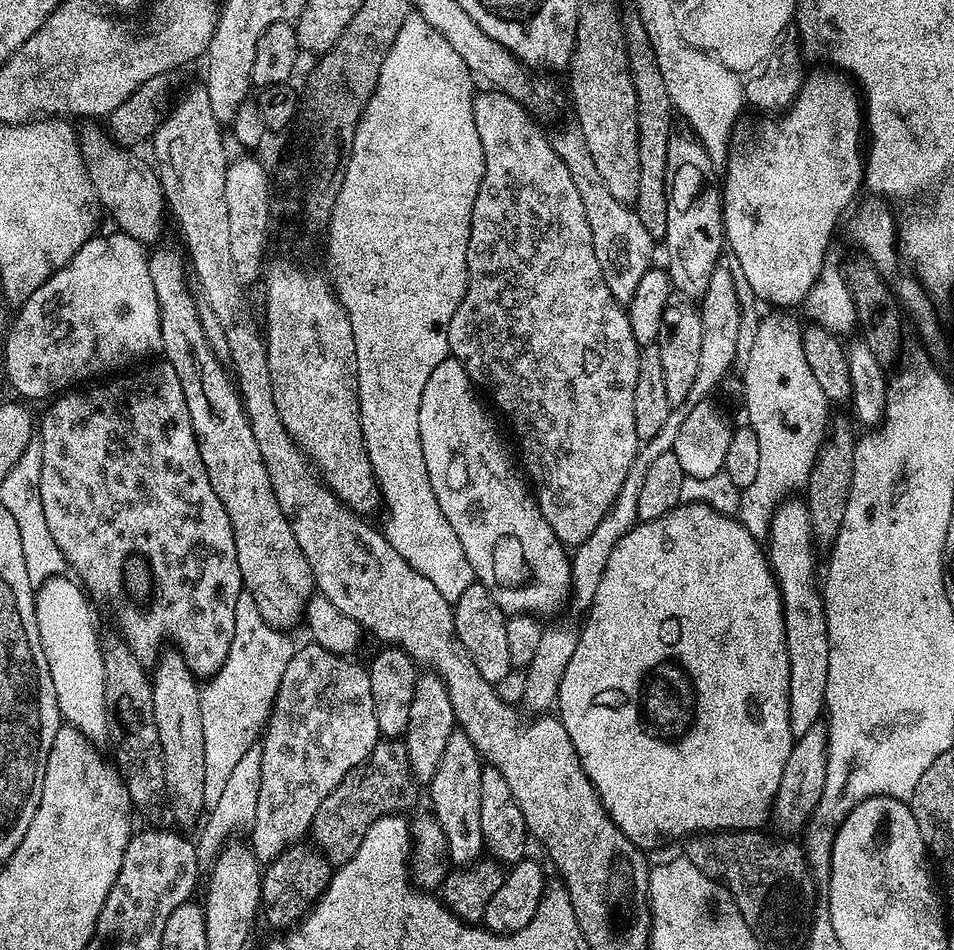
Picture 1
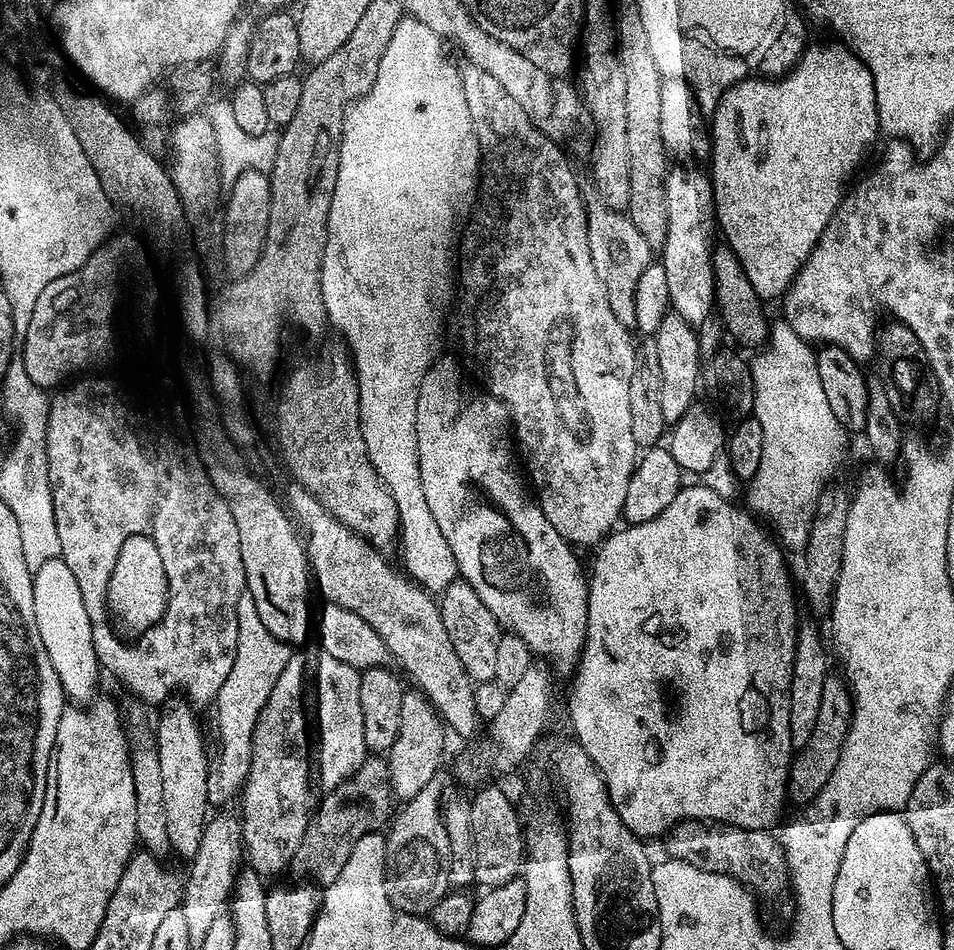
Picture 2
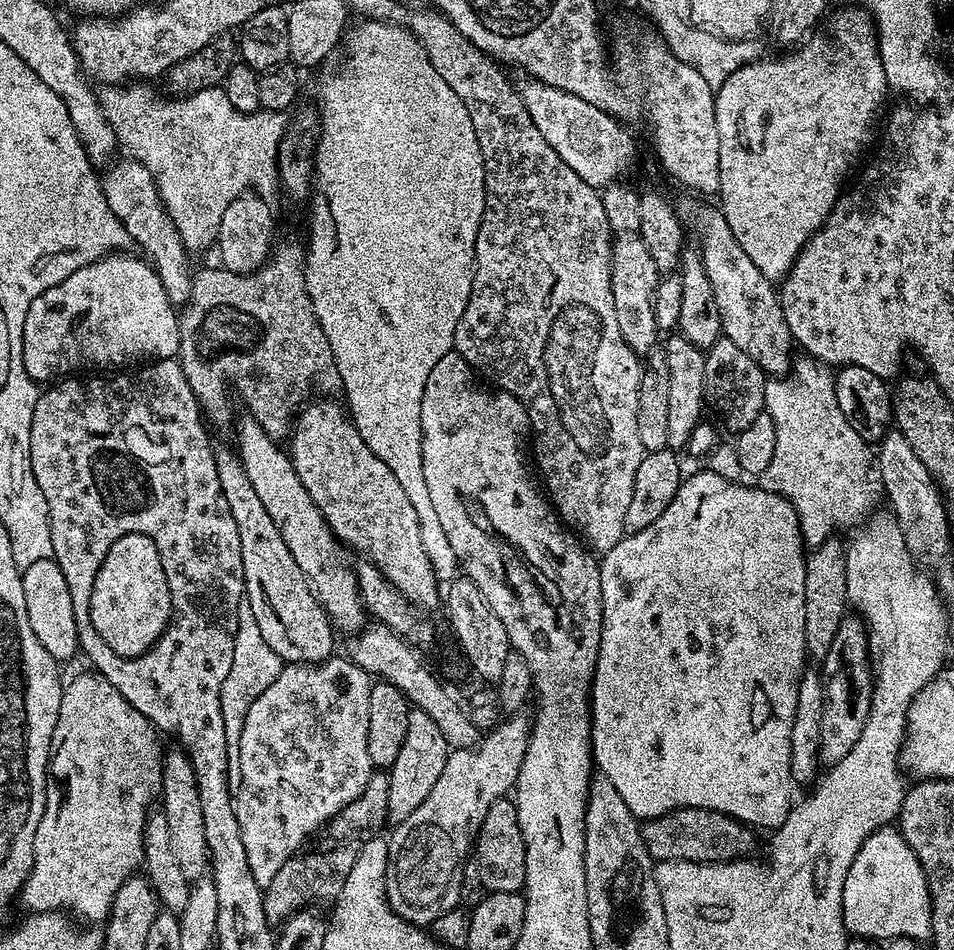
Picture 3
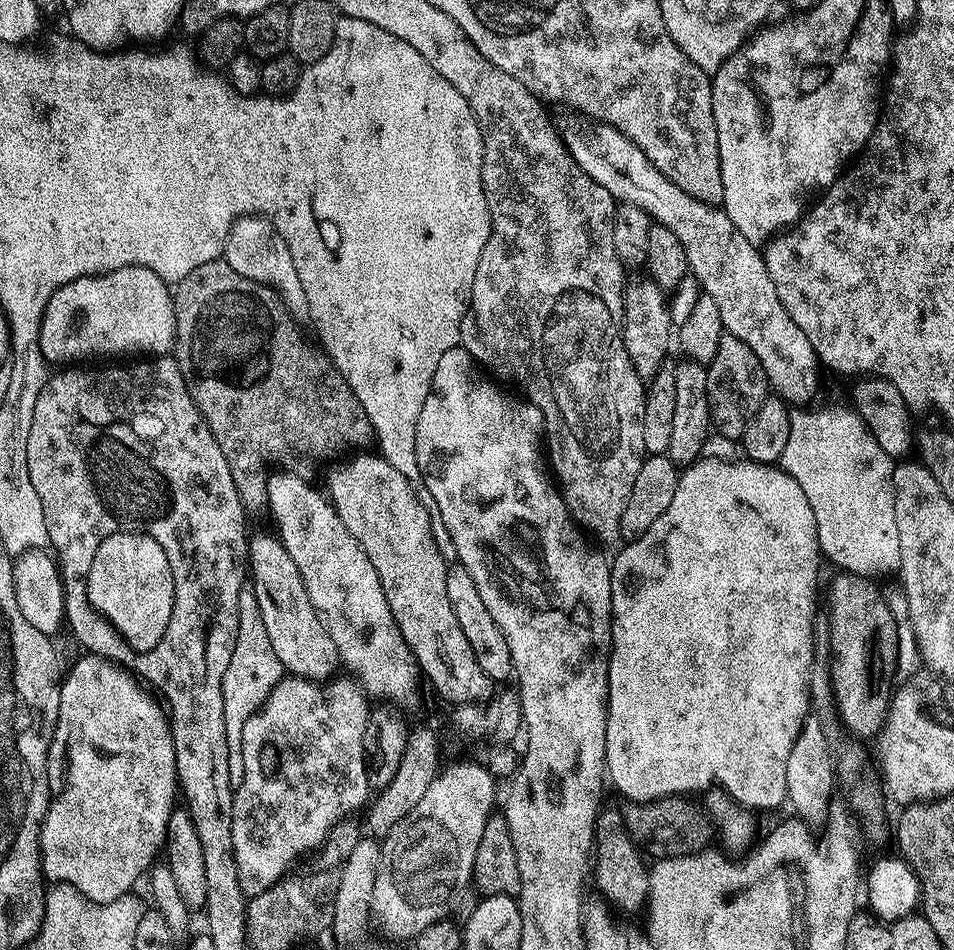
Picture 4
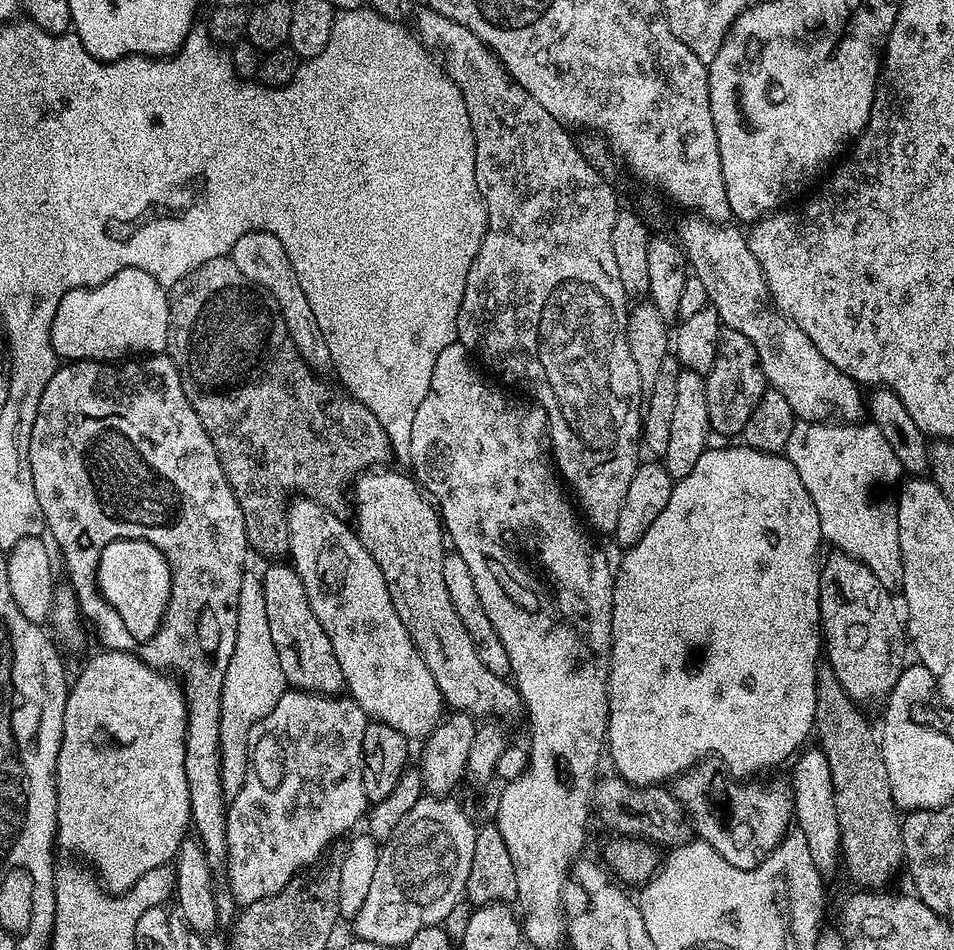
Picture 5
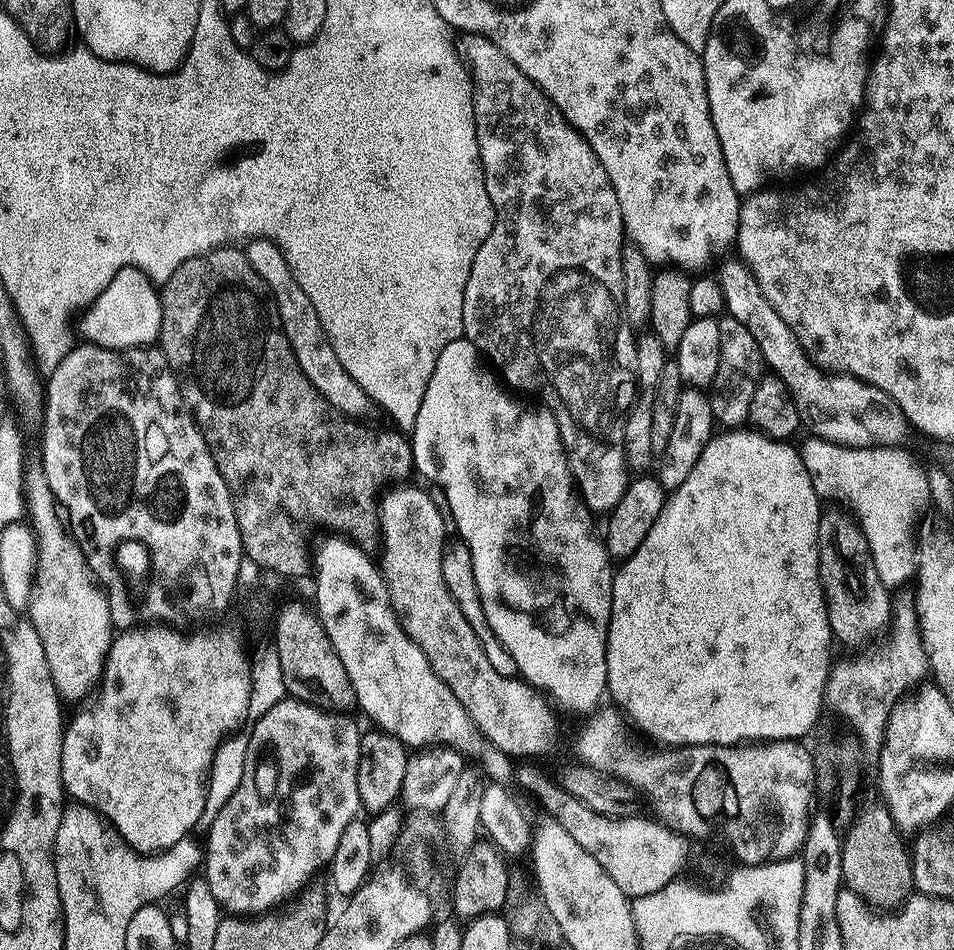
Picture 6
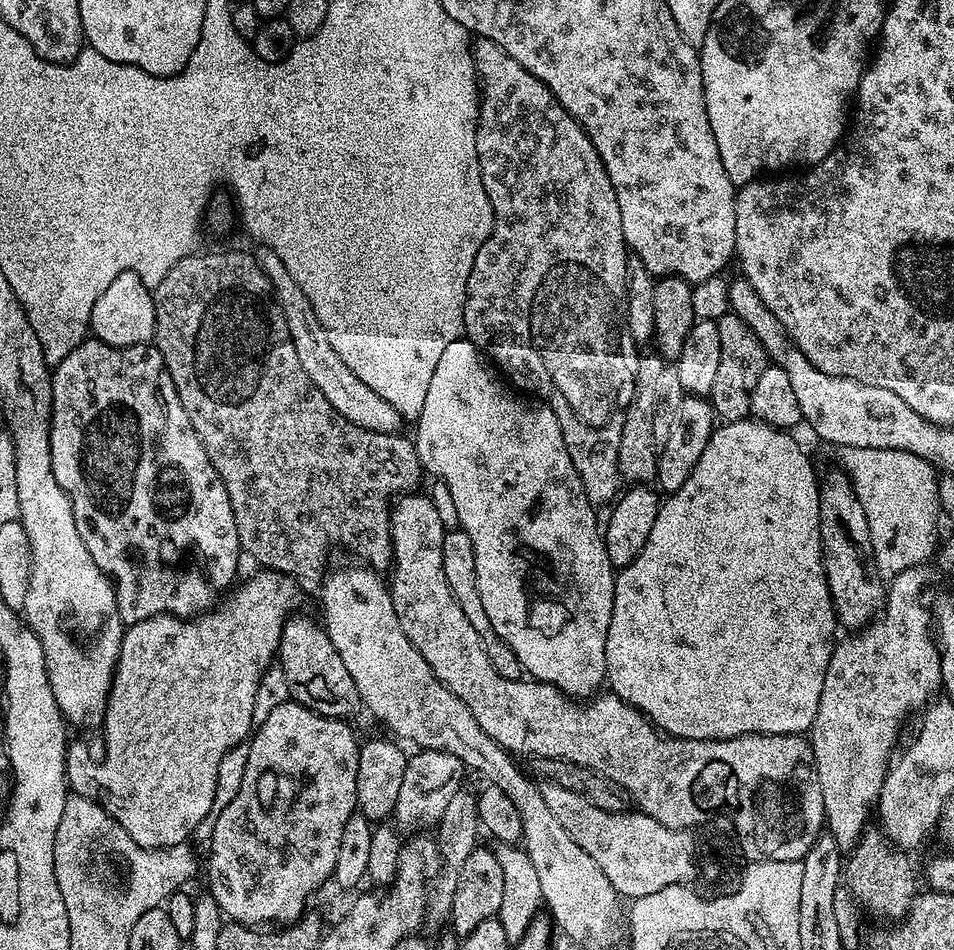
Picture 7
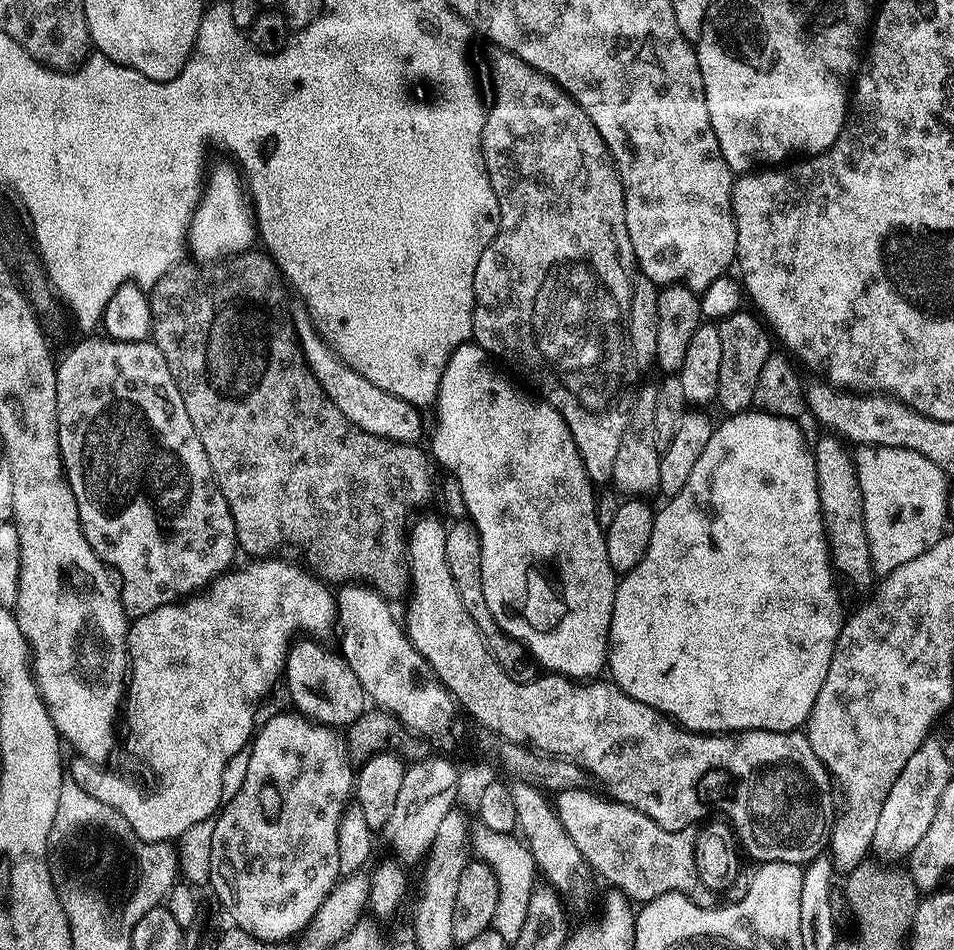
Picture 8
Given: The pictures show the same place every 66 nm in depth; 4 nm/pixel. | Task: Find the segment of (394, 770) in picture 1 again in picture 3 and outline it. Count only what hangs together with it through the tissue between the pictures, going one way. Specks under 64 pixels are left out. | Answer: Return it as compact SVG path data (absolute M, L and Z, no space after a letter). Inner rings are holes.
M373 774L366 782L366 790L354 798L318 833L316 849L309 856L297 854L274 874L274 882L263 889L264 912L276 922L283 922L298 911L307 909L311 900L334 902L347 885L348 875L358 858L360 848L370 834L376 834L388 817L388 795L390 782L387 775Z

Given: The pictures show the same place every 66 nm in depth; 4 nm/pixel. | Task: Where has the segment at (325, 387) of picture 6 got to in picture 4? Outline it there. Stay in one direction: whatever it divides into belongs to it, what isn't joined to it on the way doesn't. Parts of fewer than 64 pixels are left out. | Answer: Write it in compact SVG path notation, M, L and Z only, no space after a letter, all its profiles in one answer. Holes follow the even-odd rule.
M255 214L237 218L226 234L222 258L230 266L230 270L234 270L234 274L242 274L242 278L273 288L293 317L307 317L308 303L302 290L302 281L298 279L298 270L294 270L294 258L290 258L290 250L283 238L276 233L271 220Z

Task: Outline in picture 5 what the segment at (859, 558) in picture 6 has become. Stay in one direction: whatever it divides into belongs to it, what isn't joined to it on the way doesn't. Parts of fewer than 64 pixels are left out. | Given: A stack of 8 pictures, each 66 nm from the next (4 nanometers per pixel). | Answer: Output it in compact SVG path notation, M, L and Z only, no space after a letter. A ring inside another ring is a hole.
M839 550L829 551L820 570L820 627L826 641L826 658L838 678L842 682L842 690L857 705L876 704L887 701L892 693L894 682L900 676L902 663L900 655L906 652L906 628L902 616L896 613L893 593L888 592L874 578L874 574L860 560L847 556Z

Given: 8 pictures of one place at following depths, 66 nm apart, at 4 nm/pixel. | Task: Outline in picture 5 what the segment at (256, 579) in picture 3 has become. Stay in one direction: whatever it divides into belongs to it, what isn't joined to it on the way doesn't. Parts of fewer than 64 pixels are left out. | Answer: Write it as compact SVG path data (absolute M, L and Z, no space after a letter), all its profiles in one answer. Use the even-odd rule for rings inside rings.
M272 562L262 572L262 590L266 598L266 614L270 618L270 638L274 638L274 650L278 650L278 662L282 662L282 674L286 674L289 685L302 692L314 692L317 696L337 697L345 691L342 666L338 666L338 658L334 658L334 646L330 646L330 638L326 638L326 630L322 630L322 622L314 618L314 610L310 610L310 602L306 598L306 590L302 586L302 578L288 562Z

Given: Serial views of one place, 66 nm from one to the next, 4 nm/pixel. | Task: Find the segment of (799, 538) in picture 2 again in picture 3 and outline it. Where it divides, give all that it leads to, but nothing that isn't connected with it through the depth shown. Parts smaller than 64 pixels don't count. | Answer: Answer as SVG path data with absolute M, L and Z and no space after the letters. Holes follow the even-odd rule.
M797 355L784 375L765 379L764 411L770 414L774 422L776 437L774 454L770 458L770 466L766 466L762 484L769 492L778 492L792 503L800 523L800 537L805 545L823 543L836 532L835 528L855 529L863 525L877 511L879 504L876 503L879 500L881 503L884 496L884 484L880 481L878 460L873 449L850 426L839 409L833 369L814 356Z

